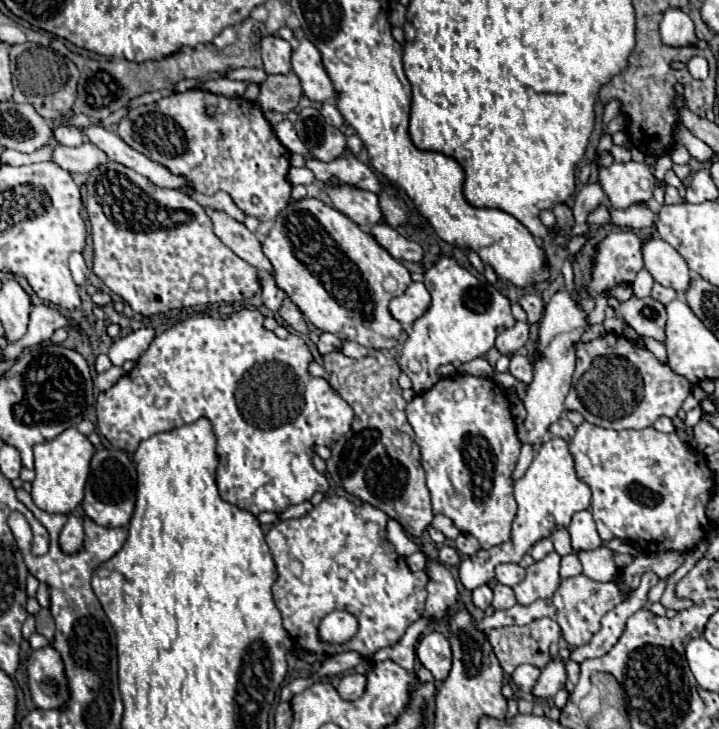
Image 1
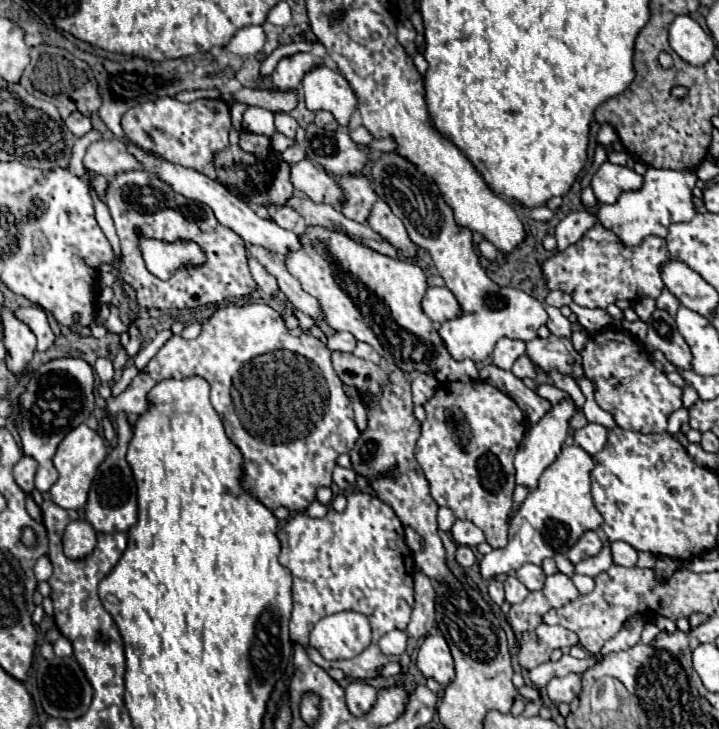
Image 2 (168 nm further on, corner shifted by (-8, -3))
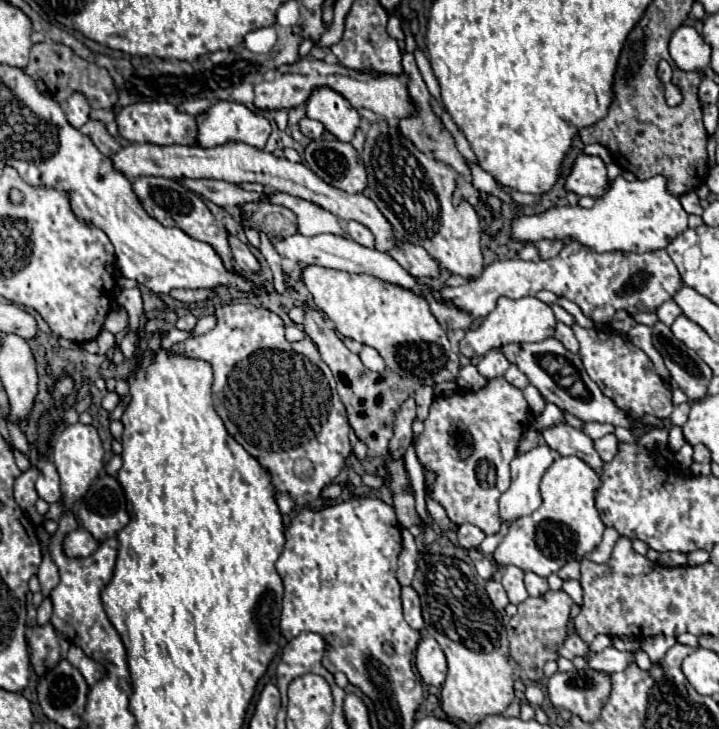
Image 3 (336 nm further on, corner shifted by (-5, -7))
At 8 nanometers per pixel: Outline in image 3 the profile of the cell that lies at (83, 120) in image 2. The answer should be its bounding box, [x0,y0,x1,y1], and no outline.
[64,93,90,129]

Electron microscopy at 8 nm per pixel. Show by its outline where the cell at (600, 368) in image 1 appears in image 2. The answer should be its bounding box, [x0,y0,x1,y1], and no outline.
[581,329,683,435]

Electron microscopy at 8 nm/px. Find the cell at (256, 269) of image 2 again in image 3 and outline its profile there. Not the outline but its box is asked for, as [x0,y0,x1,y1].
[230,237,260,273]

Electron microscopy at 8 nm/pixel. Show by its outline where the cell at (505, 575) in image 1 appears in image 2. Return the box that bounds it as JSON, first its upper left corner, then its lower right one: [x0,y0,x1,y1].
[515,565,545,591]

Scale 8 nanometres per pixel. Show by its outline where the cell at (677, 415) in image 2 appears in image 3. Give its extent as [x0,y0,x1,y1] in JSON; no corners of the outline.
[670,403,690,425]

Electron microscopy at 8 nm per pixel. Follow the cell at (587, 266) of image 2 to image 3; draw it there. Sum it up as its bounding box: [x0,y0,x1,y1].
[430,241,682,329]

